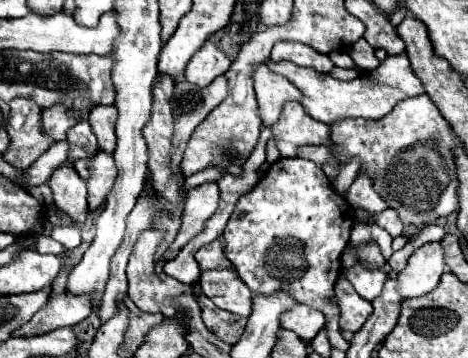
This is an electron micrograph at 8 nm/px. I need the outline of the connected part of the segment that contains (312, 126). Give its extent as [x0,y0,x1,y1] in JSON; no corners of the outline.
[273,103,341,157]

